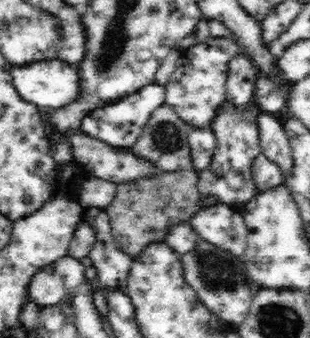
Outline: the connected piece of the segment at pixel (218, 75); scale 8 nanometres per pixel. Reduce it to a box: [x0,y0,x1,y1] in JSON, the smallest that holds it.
[165,36,245,127]

